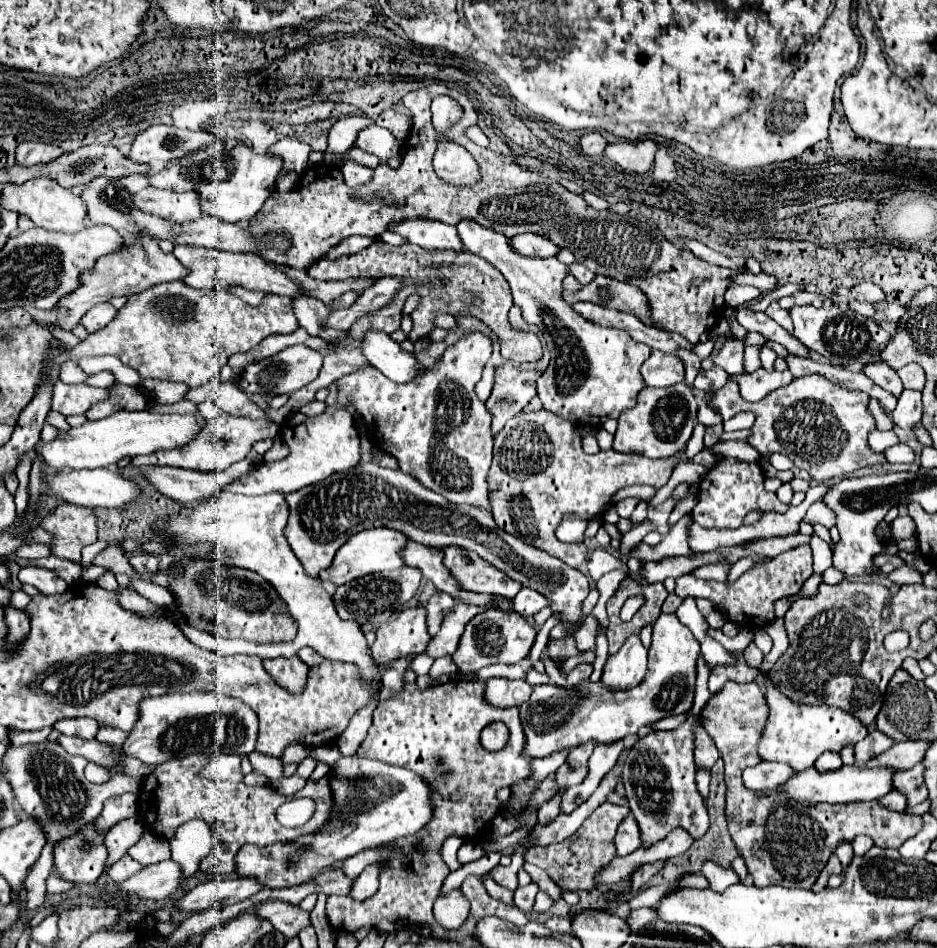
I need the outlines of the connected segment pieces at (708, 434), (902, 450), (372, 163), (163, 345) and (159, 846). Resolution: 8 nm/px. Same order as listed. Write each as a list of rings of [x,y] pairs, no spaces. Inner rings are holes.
[[[721,424],[709,426],[709,428],[705,430],[705,448],[711,448],[711,446],[719,440],[721,434],[723,434],[723,426],[721,426]]]
[[[897,444],[897,446],[891,446],[891,448],[885,450],[885,458],[887,458],[887,462],[891,462],[891,464],[901,464],[901,462],[911,464],[913,458],[915,458],[915,454],[913,454],[913,450],[911,450],[909,446]]]
[[[353,148],[353,150],[347,154],[347,158],[353,160],[353,162],[357,162],[357,164],[361,164],[361,166],[367,166],[367,168],[375,168],[375,166],[379,164],[379,158],[377,158],[377,156],[367,154],[367,152],[359,150],[359,148]]]
[[[163,282],[159,286],[151,286],[151,290],[143,290],[139,294],[131,294],[127,304],[117,312],[117,316],[103,330],[89,334],[83,342],[69,350],[71,358],[77,362],[83,356],[117,356],[123,364],[131,366],[145,378],[169,380],[169,382],[185,382],[191,388],[207,384],[211,378],[219,376],[219,370],[227,364],[233,354],[243,354],[255,348],[263,338],[271,334],[291,334],[299,328],[297,318],[291,310],[289,296],[267,294],[261,306],[249,306],[241,302],[229,290],[199,290],[177,282]]]
[[[147,830],[147,832],[141,834],[141,838],[137,840],[137,844],[131,846],[129,854],[139,864],[155,864],[155,862],[171,858],[169,842],[163,836],[151,832],[151,830]]]

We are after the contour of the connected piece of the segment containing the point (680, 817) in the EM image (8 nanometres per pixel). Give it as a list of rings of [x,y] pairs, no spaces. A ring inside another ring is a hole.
[[[688,713],[684,724],[667,732],[649,732],[627,754],[623,766],[623,786],[629,800],[629,808],[639,824],[641,846],[649,848],[659,840],[665,840],[671,830],[683,828],[693,838],[701,838],[709,828],[709,816],[705,802],[695,784],[693,762],[694,717]]]

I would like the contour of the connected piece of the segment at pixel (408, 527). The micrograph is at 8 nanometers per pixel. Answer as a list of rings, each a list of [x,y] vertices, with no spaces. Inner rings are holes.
[[[375,462],[359,464],[343,474],[331,474],[325,482],[287,494],[287,504],[289,522],[283,534],[295,554],[297,550],[303,550],[303,568],[311,578],[319,578],[319,572],[331,564],[331,558],[349,536],[365,528],[391,526],[391,530],[407,534],[409,540],[431,548],[459,546],[463,550],[477,552],[479,558],[507,574],[507,578],[539,590],[539,594],[549,600],[553,614],[559,616],[559,624],[565,626],[567,636],[573,632],[571,626],[581,622],[581,604],[589,594],[589,582],[583,572],[523,542],[521,538],[507,534],[495,524],[489,510],[447,502],[447,498],[421,486],[401,470],[381,468]]]

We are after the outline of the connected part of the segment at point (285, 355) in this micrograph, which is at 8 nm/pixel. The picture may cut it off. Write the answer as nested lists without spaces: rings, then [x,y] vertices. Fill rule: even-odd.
[[[295,344],[295,346],[289,346],[287,350],[281,350],[273,358],[249,364],[243,370],[239,384],[241,384],[241,390],[247,394],[261,394],[261,396],[273,398],[279,394],[291,394],[291,392],[307,386],[309,382],[313,382],[317,378],[321,366],[323,366],[323,356],[317,350],[307,348],[303,344]]]

